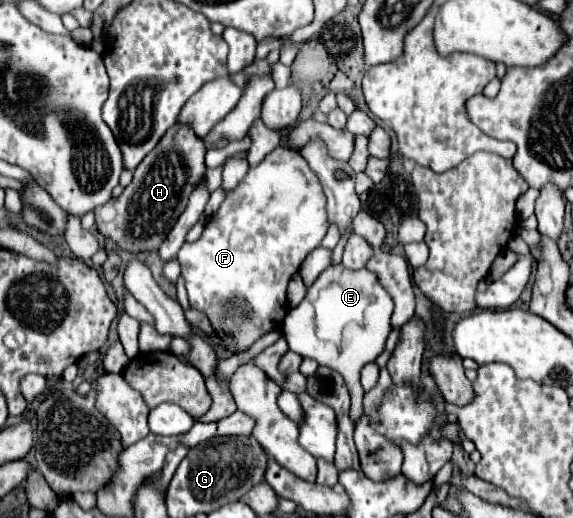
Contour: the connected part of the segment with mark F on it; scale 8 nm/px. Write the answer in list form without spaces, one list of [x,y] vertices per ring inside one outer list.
[[[290,148],[272,150],[258,166],[248,168],[246,178],[234,190],[226,192],[218,212],[208,218],[200,240],[180,248],[178,262],[182,266],[190,306],[210,318],[228,350],[240,352],[250,348],[256,338],[274,330],[286,316],[288,282],[298,272],[304,258],[320,246],[326,230],[326,198],[308,162]]]

